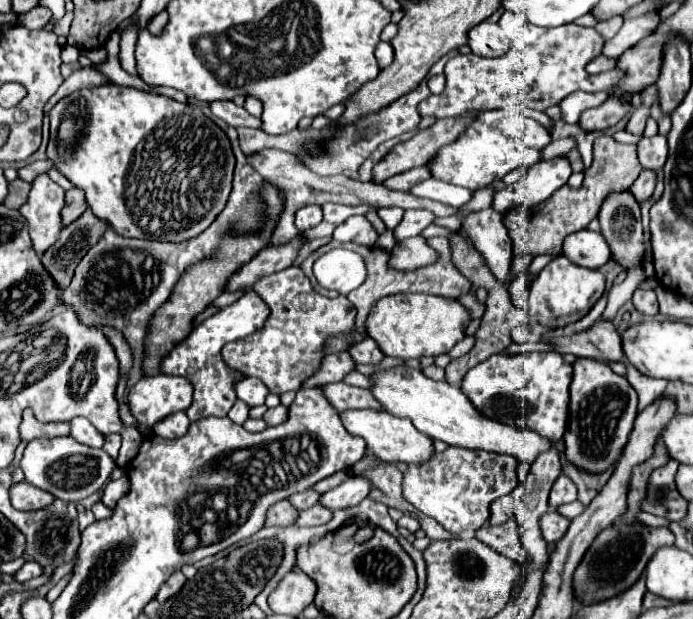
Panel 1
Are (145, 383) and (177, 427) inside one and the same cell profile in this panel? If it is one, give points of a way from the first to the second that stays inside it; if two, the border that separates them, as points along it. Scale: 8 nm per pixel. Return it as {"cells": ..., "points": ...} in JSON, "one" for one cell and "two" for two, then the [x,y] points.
{"cells":"two","points":[[151,433],[153,427],[159,421],[162,421],[165,417],[168,417],[169,415],[176,413],[177,411],[186,412]]}

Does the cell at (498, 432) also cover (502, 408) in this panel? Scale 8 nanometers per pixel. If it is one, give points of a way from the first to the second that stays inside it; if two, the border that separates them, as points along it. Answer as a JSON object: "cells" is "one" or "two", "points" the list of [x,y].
{"cells":"two","points":[[466,393],[471,403],[477,408],[477,411],[485,417],[505,425],[512,425],[514,428],[532,429],[538,433]]}

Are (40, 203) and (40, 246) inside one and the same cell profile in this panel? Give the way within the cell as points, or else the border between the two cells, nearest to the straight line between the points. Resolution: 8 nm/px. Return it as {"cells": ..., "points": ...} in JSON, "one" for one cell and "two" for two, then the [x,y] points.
{"cells":"one","points":[[37,224]]}

